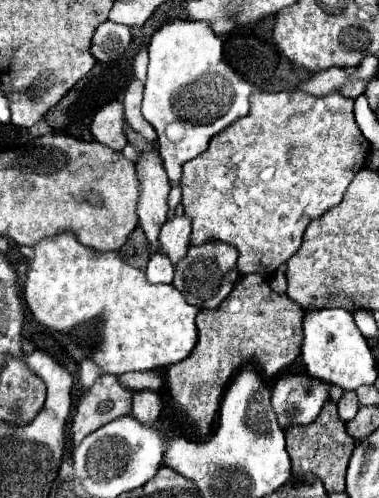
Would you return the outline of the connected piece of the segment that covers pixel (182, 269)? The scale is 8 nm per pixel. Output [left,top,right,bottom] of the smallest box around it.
[172,242,240,310]

